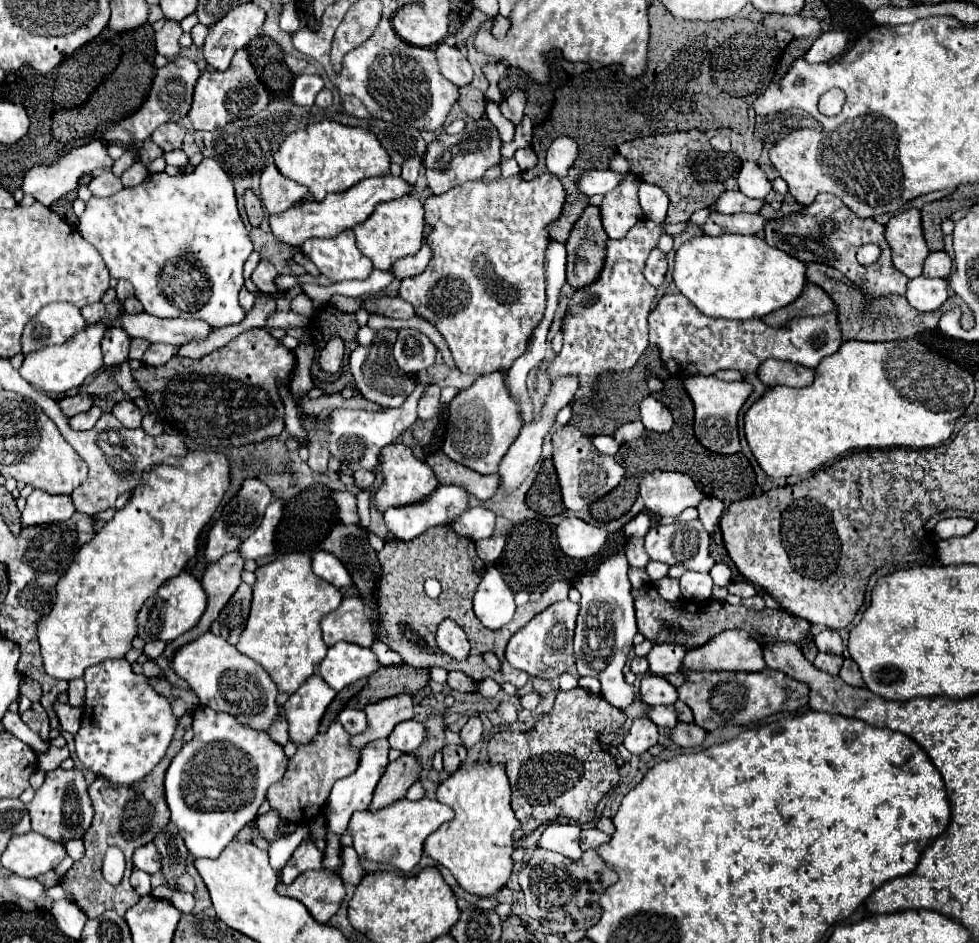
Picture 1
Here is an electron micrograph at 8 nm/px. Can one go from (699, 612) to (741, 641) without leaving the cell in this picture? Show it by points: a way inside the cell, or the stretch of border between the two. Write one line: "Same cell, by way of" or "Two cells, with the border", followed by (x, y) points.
Two cells, with the border (687, 650), (705, 645), (710, 639), (727, 630), (746, 630), (763, 646)

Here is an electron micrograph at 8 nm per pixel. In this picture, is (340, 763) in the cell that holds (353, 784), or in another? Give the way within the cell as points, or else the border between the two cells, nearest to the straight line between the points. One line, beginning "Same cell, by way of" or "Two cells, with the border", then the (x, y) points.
Two cells, with the border (323, 814), (324, 807), (328, 802), (334, 783), (356, 772), (356, 769), (358, 768), (360, 762), (361, 748)

